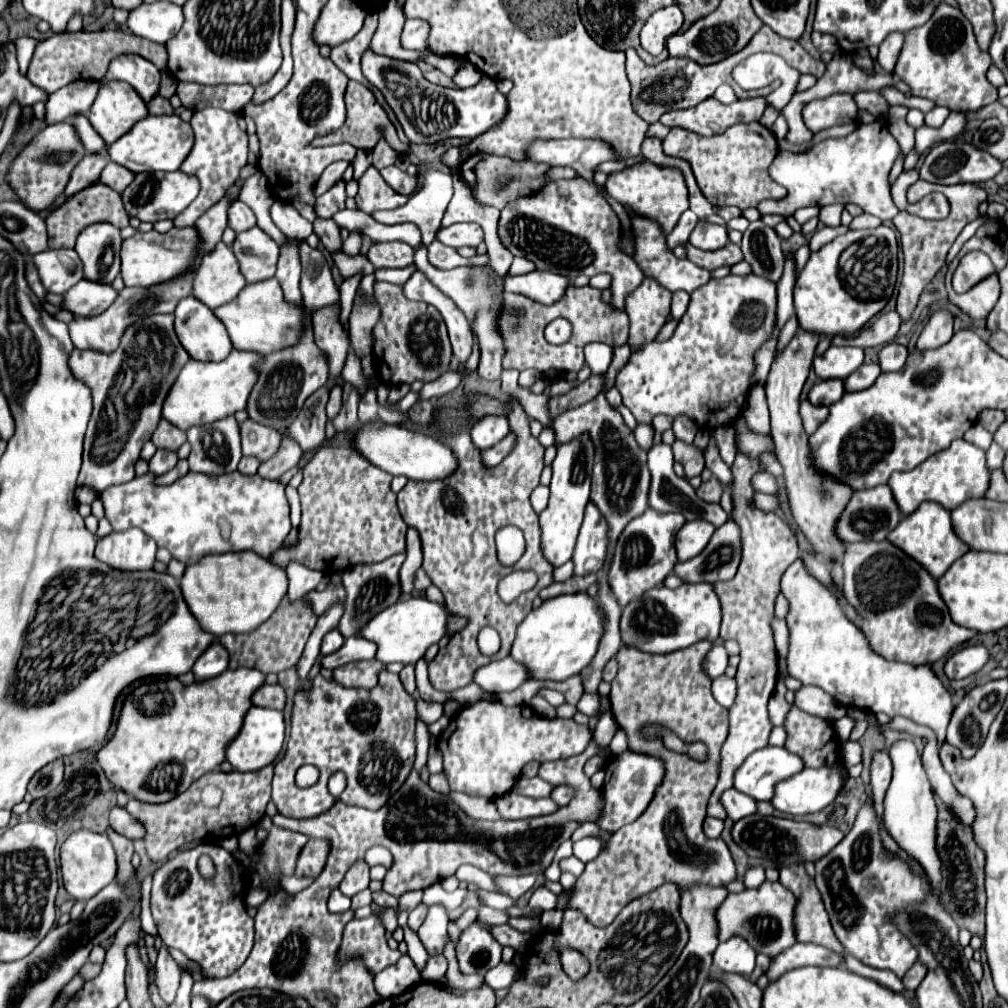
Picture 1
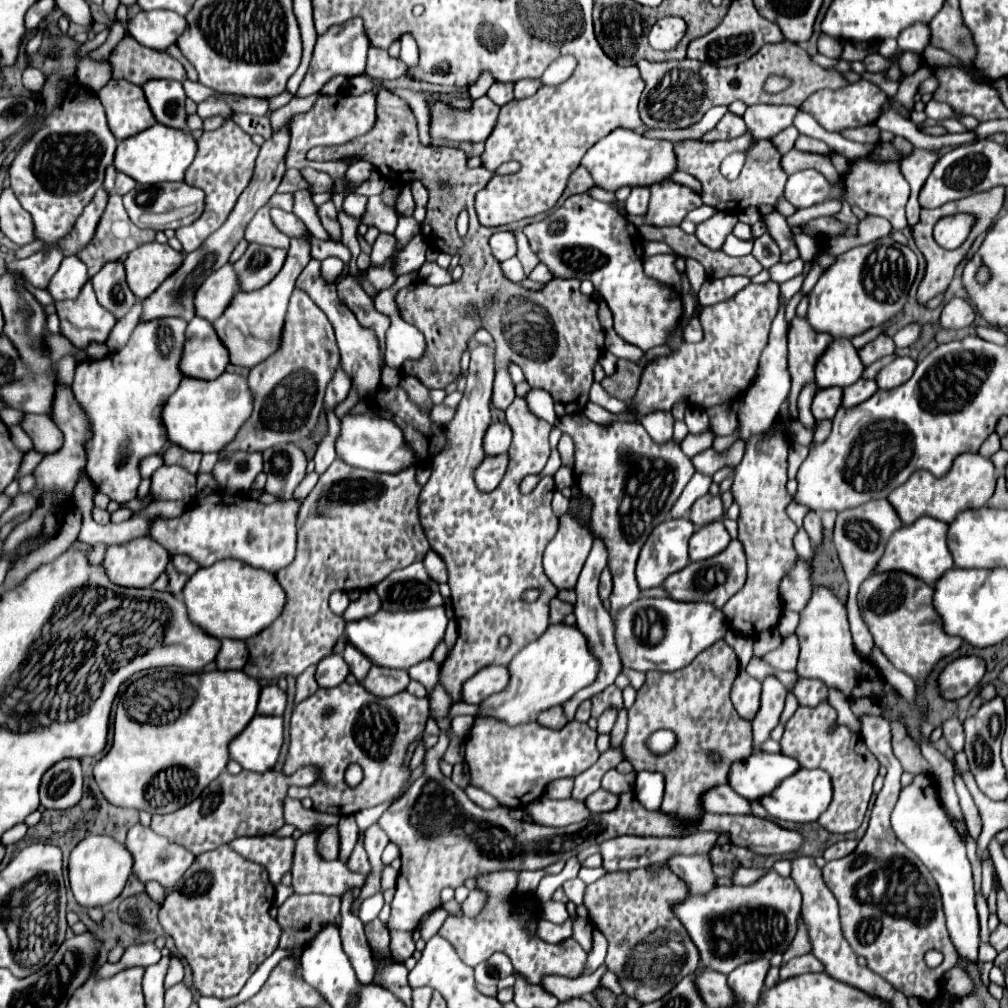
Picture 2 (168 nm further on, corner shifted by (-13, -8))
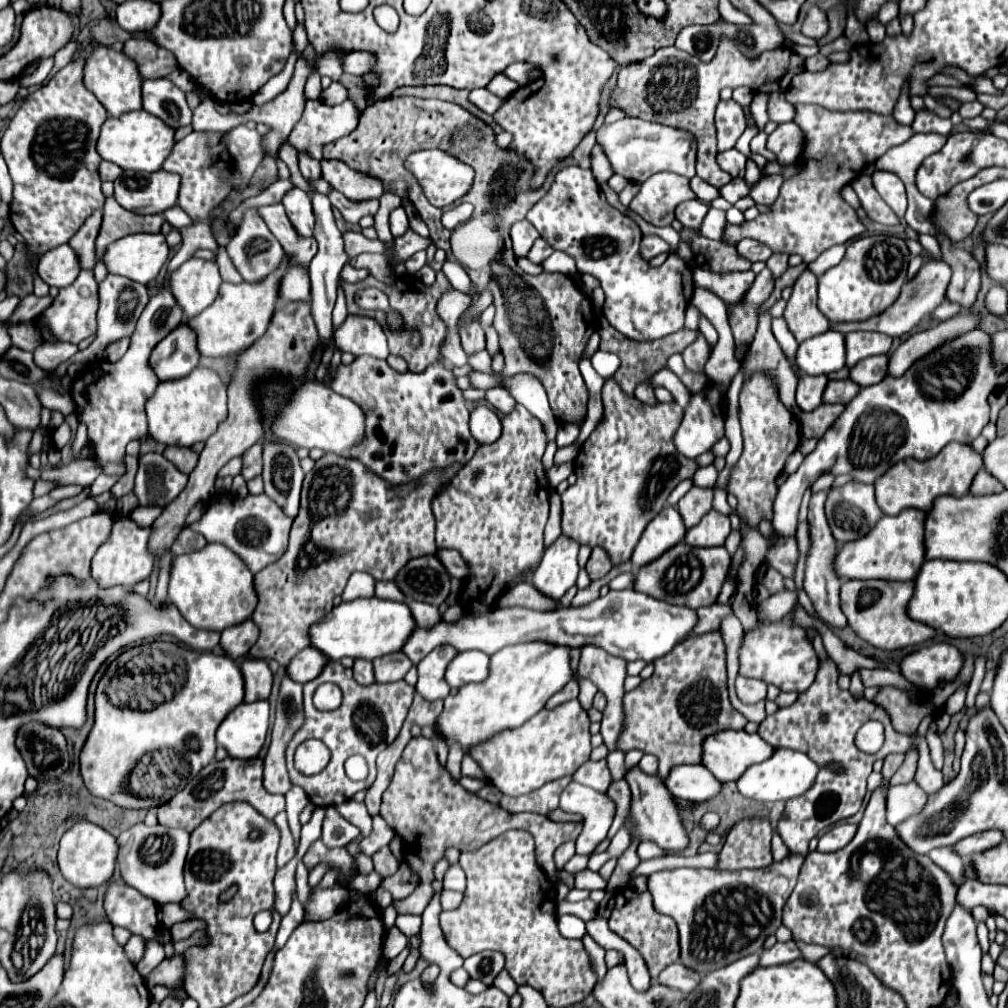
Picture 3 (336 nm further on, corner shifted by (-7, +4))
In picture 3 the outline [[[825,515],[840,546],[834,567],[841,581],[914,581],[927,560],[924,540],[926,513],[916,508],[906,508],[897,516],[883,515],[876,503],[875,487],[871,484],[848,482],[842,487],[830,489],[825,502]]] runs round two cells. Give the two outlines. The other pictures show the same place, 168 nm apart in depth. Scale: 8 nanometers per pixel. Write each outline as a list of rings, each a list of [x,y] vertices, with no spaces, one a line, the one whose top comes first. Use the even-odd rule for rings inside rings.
[[[848,482],[842,487],[830,489],[825,502],[825,515],[832,535],[839,546],[861,540],[866,536],[883,513],[876,503],[875,487],[871,484]]]
[[[906,508],[897,516],[883,515],[861,540],[840,546],[834,563],[838,578],[914,581],[927,560],[924,521],[926,513],[916,508]]]

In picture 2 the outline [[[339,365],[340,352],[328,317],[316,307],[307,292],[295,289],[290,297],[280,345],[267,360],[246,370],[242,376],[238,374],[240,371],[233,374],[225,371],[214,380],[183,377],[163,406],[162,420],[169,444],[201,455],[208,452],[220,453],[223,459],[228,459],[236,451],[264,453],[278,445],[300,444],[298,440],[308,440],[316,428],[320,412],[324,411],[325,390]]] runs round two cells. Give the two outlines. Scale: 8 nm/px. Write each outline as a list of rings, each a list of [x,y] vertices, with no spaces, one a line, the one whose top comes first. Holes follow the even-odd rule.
[[[295,289],[291,294],[289,308],[286,313],[280,345],[272,356],[260,362],[253,368],[246,370],[248,387],[252,392],[251,416],[244,422],[236,436],[224,447],[223,459],[228,459],[236,451],[261,452],[269,448],[278,447],[286,443],[300,444],[298,440],[308,440],[318,423],[320,412],[324,411],[325,390],[334,371],[341,365],[339,348],[336,343],[335,332],[328,317],[320,308],[316,307],[311,296],[303,290]]]
[[[224,372],[214,380],[183,377],[175,392],[163,406],[163,425],[169,444],[201,455],[208,452],[222,454],[224,447],[236,436],[251,416],[252,392],[246,374]]]

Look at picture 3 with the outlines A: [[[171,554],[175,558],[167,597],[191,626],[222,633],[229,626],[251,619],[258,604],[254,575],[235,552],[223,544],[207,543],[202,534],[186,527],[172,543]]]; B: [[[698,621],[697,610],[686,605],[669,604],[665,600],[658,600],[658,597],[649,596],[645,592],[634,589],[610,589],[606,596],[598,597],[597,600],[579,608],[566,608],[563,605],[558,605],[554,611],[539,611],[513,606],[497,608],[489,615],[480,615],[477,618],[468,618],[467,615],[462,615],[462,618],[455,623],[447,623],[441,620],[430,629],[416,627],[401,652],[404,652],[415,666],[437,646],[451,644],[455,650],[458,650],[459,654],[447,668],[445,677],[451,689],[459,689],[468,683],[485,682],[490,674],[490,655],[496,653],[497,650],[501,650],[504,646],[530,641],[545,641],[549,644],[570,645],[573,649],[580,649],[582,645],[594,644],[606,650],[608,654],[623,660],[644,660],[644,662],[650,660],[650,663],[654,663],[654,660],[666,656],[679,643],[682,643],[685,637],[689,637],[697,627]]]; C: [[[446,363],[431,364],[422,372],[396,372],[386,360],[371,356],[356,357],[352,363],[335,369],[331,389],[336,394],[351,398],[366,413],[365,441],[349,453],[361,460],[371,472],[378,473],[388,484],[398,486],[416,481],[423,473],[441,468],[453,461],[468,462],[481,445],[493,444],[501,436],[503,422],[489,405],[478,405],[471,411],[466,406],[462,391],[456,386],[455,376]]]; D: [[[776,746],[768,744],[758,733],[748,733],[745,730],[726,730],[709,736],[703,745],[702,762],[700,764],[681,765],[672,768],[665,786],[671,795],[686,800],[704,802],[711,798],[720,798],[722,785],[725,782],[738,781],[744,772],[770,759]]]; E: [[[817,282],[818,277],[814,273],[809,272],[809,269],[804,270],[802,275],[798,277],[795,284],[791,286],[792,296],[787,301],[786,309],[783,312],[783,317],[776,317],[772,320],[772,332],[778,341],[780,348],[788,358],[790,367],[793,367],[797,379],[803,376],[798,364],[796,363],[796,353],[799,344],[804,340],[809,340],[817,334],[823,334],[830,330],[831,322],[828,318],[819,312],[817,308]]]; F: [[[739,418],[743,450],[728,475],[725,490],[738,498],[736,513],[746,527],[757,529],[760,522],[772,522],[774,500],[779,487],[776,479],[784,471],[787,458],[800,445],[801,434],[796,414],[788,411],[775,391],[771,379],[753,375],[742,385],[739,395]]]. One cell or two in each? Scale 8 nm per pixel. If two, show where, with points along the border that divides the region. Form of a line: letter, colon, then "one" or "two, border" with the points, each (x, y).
A: two, border (206, 542), (197, 550), (175, 556)
B: two, border (459, 653), (475, 648), (489, 655)
C: two, border (471, 411), (468, 421), (469, 431), (481, 444)
D: two, border (701, 763), (717, 779), (723, 782)
E: two, border (783, 316), (789, 332), (798, 345)
F: one

